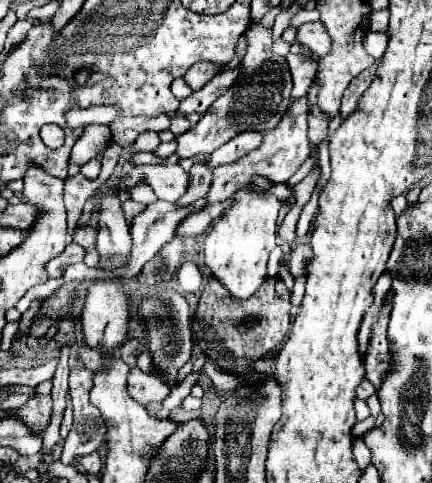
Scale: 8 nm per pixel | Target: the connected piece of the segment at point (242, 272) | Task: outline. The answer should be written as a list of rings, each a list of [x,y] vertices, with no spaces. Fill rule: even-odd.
[[[254,176],[250,186],[244,186],[234,194],[236,204],[212,226],[204,242],[204,264],[234,300],[250,298],[266,278],[268,256],[276,246],[276,218],[280,210],[276,196],[262,194],[262,190],[270,186],[270,180]]]

